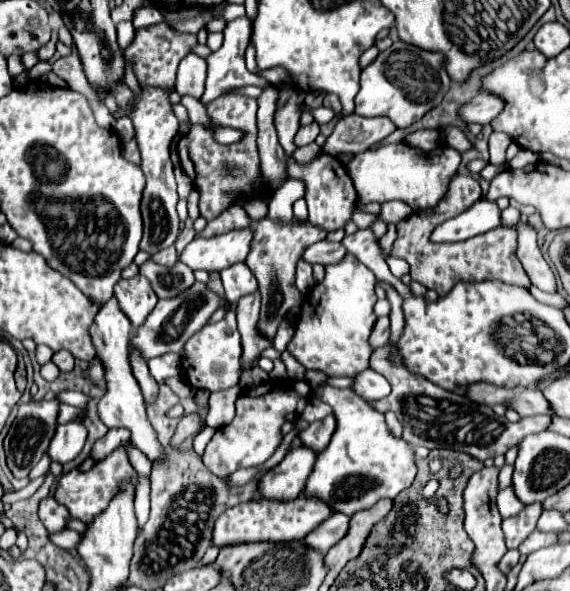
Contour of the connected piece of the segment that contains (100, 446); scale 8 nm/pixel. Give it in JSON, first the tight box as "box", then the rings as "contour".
{"box":[90,428,130,460],"contour":[[[112,428],[112,430],[108,430],[108,434],[104,438],[100,438],[92,446],[92,452],[90,454],[92,454],[94,460],[102,460],[110,452],[114,452],[120,444],[124,444],[126,440],[130,440],[130,430],[128,428]]]}

